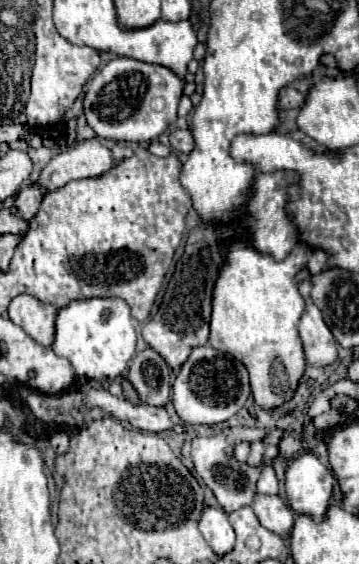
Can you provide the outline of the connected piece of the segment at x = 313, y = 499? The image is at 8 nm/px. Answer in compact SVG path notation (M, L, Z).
M304 452L298 458L294 458L286 470L286 494L292 510L298 514L310 514L316 520L322 520L332 498L332 486L334 486L332 472L324 464L320 464L320 460L312 452Z

